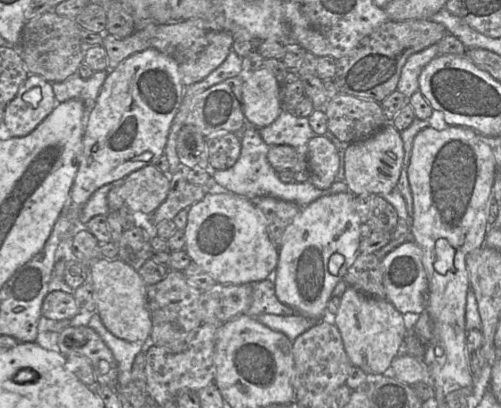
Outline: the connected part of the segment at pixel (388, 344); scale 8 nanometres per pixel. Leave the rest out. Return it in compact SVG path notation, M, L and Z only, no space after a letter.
M348 285L339 298L340 305L334 314L335 325L351 364L360 367L366 374L384 374L403 349L407 335L403 314L387 299L371 297Z

